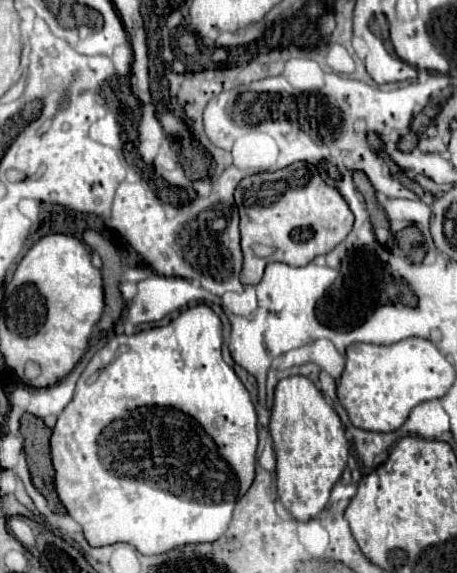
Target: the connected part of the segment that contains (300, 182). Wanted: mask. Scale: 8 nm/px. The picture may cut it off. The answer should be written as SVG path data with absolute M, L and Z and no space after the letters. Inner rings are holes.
M296 162L276 172L262 172L244 178L240 182L240 202L236 188L236 204L240 210L240 234L244 252L240 282L244 286L258 284L262 280L266 264L270 262L306 266L318 254L328 254L348 236L354 224L354 214L338 190L326 186L316 166L306 162ZM258 244L268 246L272 254L254 254L254 246Z

